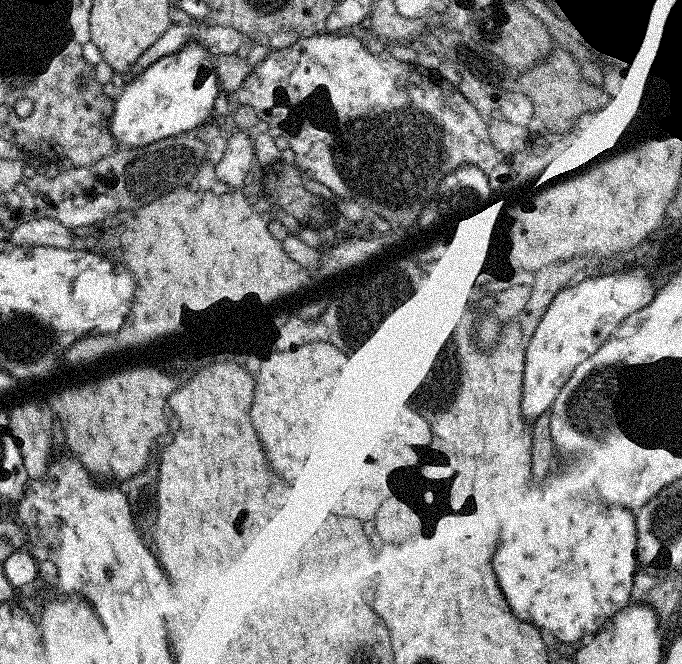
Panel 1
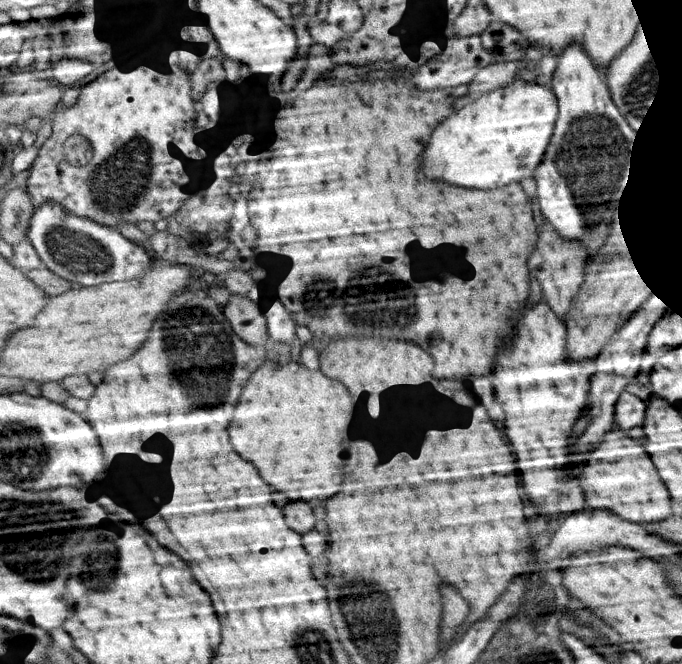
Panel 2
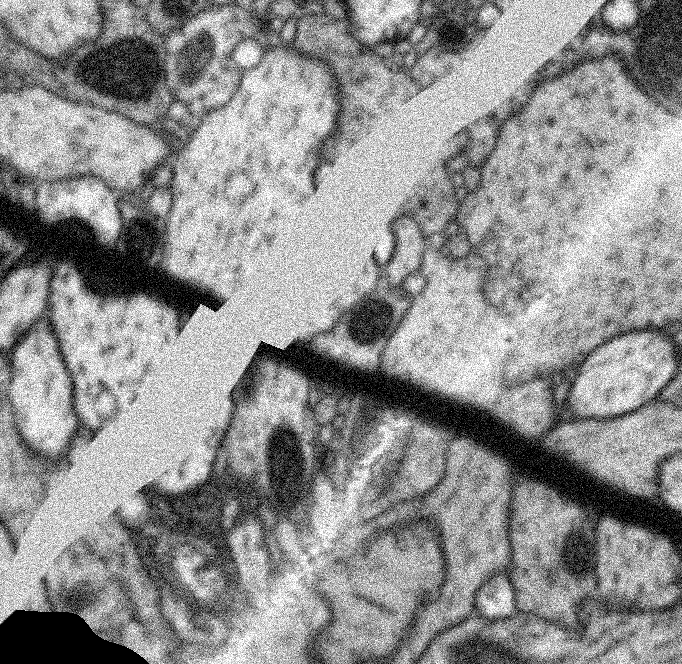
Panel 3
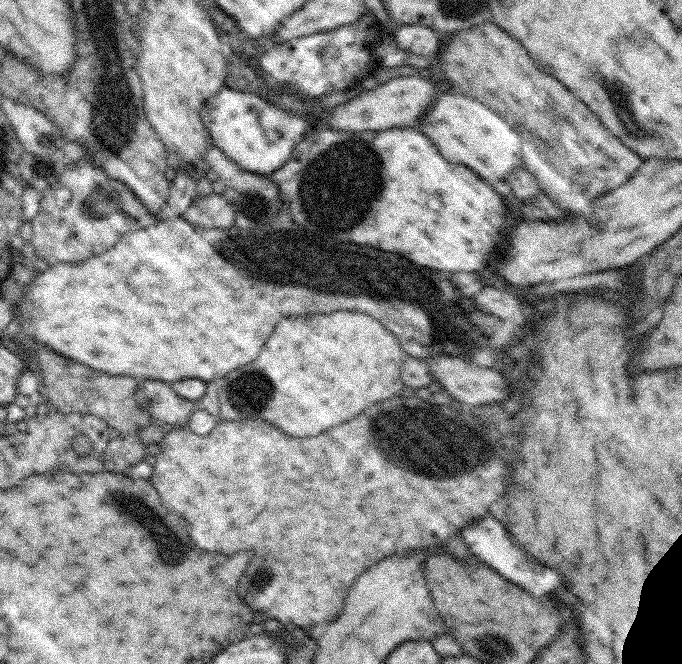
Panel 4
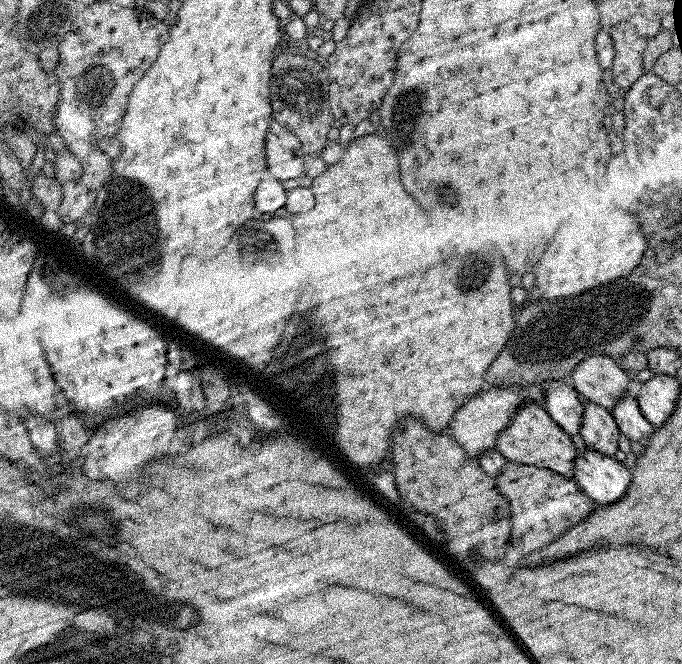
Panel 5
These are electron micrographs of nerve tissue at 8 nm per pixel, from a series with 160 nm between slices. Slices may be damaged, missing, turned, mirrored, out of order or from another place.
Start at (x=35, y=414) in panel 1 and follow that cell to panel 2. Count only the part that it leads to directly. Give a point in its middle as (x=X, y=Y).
(x=558, y=267)

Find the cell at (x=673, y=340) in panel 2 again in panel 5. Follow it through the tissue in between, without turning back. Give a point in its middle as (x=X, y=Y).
(x=598, y=380)

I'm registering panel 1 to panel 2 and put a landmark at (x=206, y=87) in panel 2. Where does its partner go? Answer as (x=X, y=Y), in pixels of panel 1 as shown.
(x=252, y=100)

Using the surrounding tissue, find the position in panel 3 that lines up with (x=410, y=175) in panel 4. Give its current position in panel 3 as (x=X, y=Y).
(x=105, y=303)

